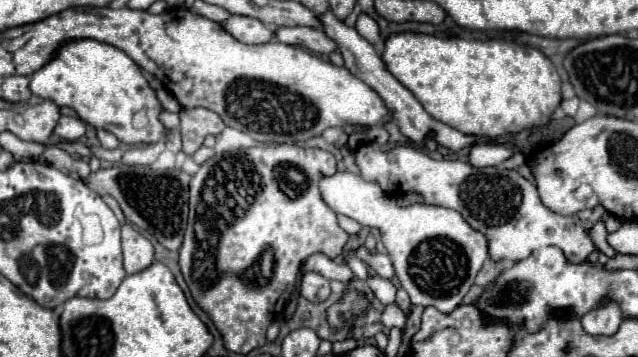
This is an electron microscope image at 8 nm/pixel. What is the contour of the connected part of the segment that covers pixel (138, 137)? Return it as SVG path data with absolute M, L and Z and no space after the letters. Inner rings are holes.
M94 39L68 41L68 45L60 47L56 59L52 59L30 77L30 91L42 99L54 101L60 107L72 107L86 125L114 133L122 143L128 145L156 143L168 133L168 129L158 119L162 113L162 105L156 97L156 91L142 75L142 69L124 51ZM144 107L148 111L150 125L158 127L158 137L150 137L154 131L136 129L132 123L134 115Z

